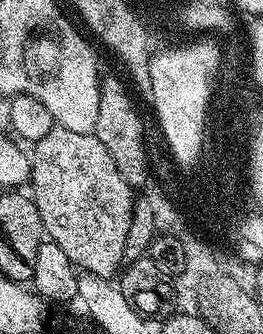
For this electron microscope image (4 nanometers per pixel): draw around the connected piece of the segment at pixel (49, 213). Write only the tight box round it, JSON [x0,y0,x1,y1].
[30,125,134,279]

